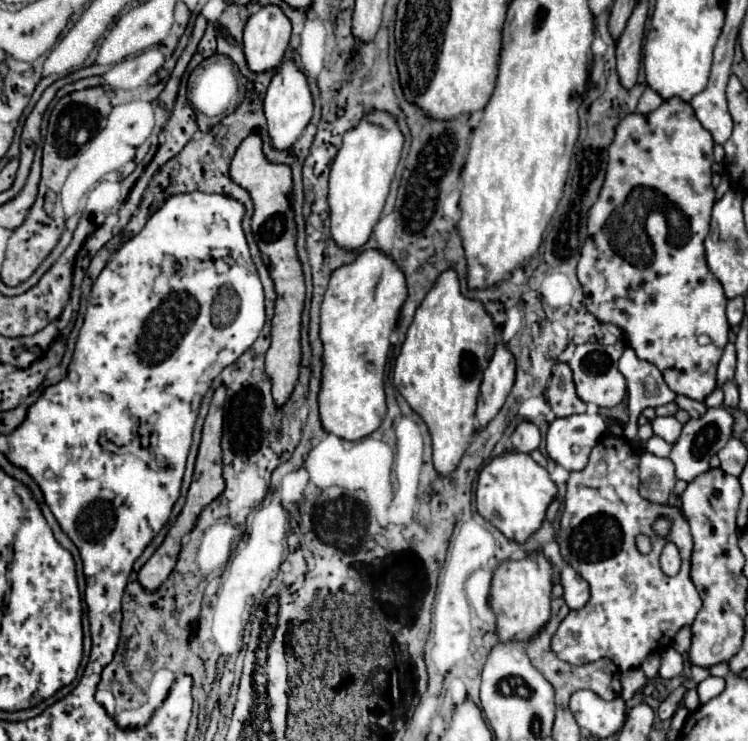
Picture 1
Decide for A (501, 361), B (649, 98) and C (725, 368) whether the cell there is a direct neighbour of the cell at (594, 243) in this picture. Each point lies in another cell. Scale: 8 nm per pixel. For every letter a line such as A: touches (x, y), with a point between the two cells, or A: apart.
A: apart
B: touches (651, 111)
C: touches (718, 362)

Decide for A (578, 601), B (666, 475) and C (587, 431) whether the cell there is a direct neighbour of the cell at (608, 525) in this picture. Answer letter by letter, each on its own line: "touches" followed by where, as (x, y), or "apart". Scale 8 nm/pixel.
A: touches (585, 580)
B: touches (639, 485)
C: touches (589, 455)

